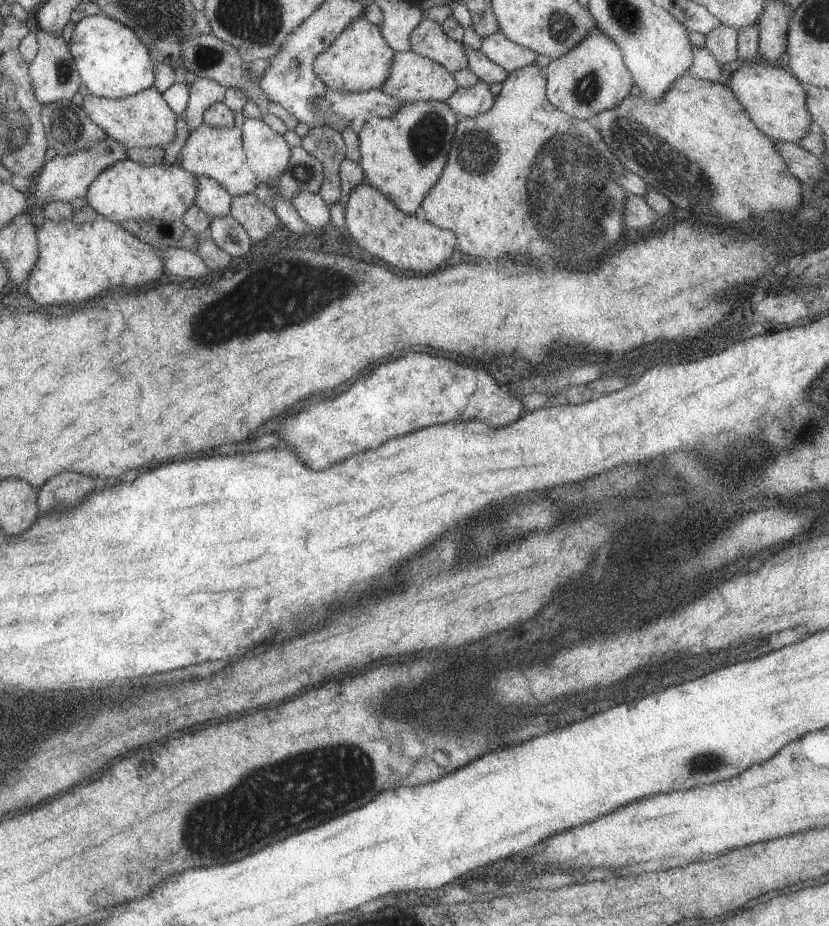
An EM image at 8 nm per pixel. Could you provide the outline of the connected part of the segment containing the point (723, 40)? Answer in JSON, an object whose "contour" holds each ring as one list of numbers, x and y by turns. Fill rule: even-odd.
{"contour":[[720,24,705,36,705,47,718,60,721,68,728,63,736,62,739,58,738,31,739,29,734,28,734,26]]}

